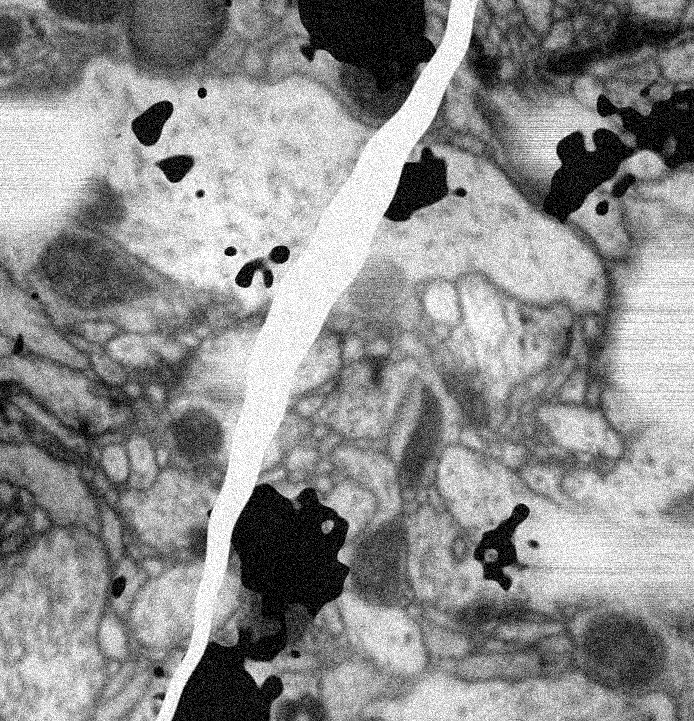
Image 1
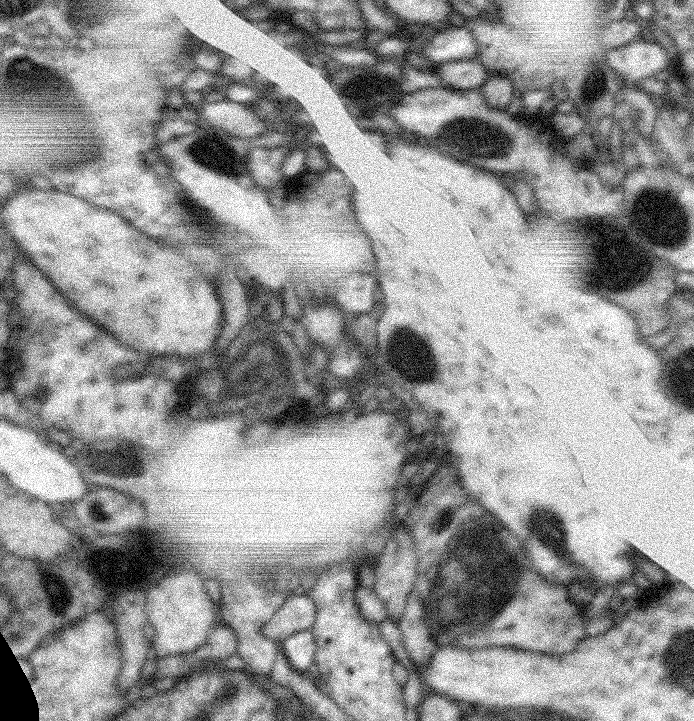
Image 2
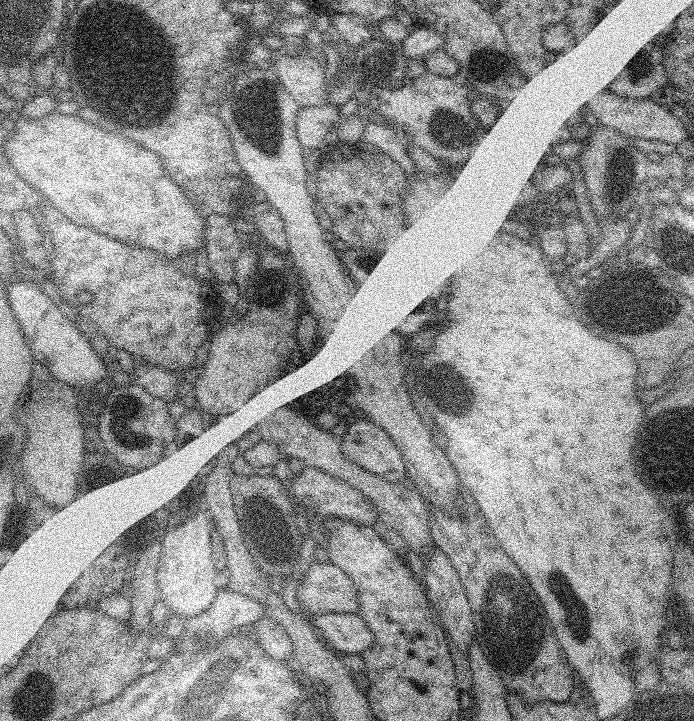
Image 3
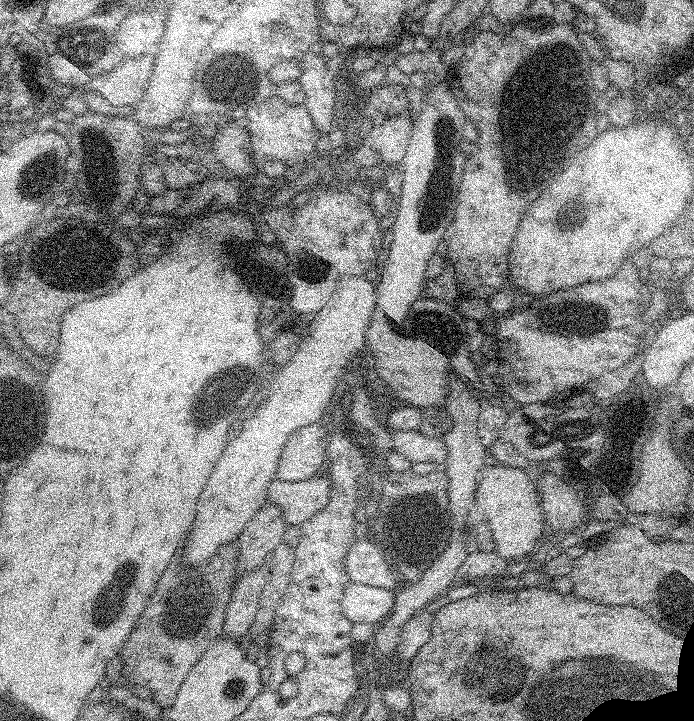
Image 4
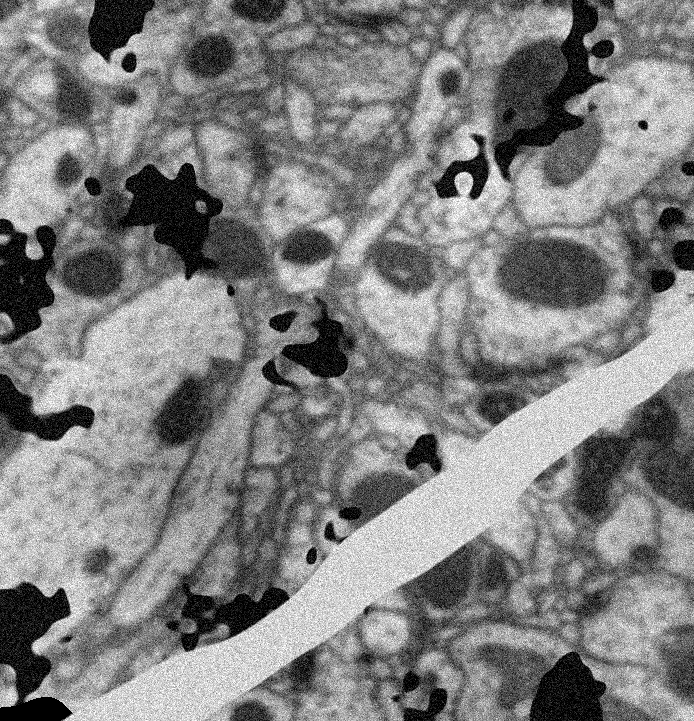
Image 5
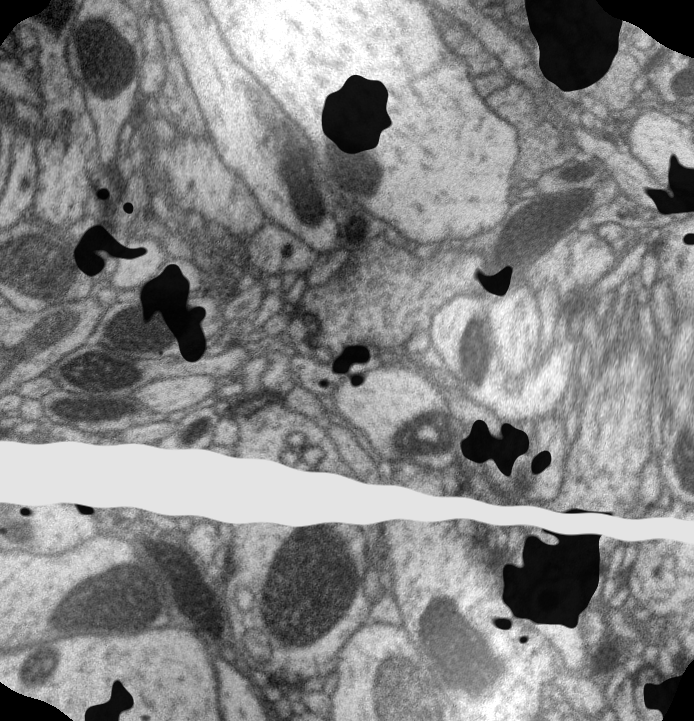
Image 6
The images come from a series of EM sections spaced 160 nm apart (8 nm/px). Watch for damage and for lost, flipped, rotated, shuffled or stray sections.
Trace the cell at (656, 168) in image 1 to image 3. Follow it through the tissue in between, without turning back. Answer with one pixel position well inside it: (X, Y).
(420, 42)

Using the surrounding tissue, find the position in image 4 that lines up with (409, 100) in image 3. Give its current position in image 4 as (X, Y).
(303, 118)

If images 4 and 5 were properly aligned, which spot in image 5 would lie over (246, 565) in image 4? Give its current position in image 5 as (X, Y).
(229, 554)

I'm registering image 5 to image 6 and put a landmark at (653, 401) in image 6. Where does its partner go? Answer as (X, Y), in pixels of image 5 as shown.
(271, 51)

